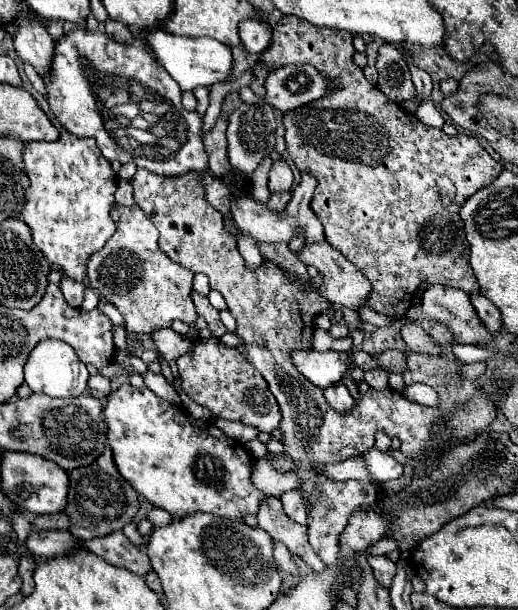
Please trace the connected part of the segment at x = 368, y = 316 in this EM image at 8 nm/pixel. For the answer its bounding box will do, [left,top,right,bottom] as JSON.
[358,306,392,326]

